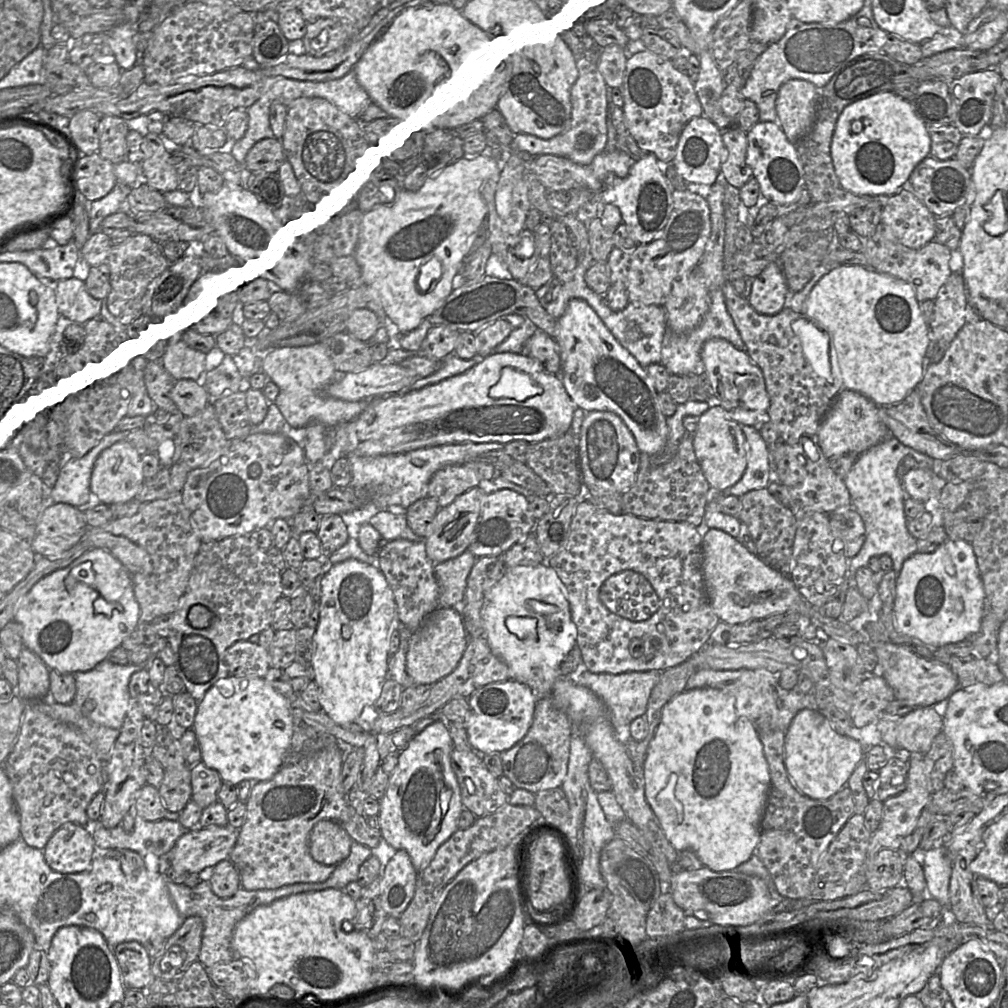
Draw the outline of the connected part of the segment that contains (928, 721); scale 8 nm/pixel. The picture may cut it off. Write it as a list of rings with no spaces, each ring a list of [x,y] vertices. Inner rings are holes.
[[[933,706],[916,707],[905,715],[883,712],[877,729],[884,744],[925,754],[934,738],[943,731],[943,717]]]

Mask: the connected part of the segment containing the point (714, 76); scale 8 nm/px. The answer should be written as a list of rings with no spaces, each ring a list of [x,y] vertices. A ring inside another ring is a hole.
[[[707,50],[701,51],[698,57],[700,72],[694,88],[703,110],[702,116],[709,118],[722,131],[735,126],[736,120],[725,116],[720,107],[725,87],[722,69]]]

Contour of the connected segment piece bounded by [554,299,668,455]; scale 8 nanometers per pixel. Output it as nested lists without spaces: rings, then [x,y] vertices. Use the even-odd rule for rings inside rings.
[[[572,299],[565,313],[557,319],[554,340],[561,359],[560,379],[575,404],[586,413],[610,411],[617,414],[633,434],[641,453],[654,455],[663,450],[668,437],[668,426],[662,413],[658,392],[652,379],[638,361],[627,351],[604,325],[593,308],[582,299]]]

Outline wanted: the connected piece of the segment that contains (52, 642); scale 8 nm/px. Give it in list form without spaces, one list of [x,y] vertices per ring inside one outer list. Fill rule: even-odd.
[[[95,547],[67,567],[36,582],[22,598],[13,620],[21,626],[23,645],[36,653],[49,669],[73,674],[89,671],[106,660],[110,652],[120,647],[123,640],[137,629],[139,616],[140,608],[128,570],[109,551]]]

